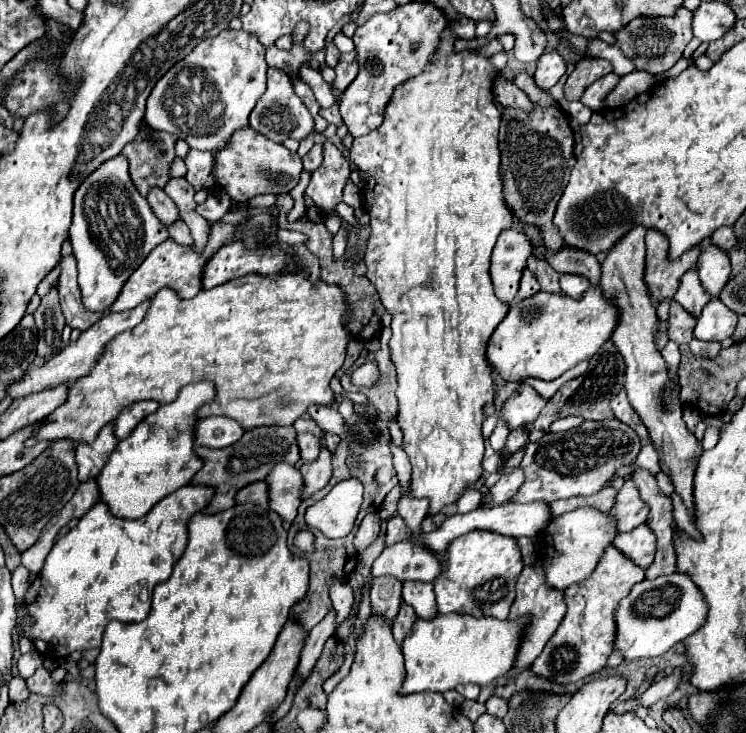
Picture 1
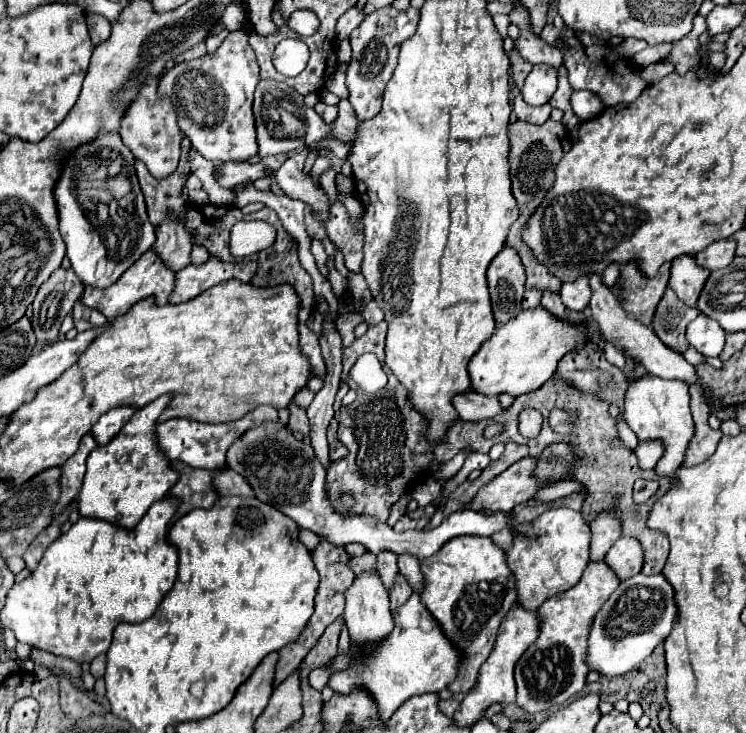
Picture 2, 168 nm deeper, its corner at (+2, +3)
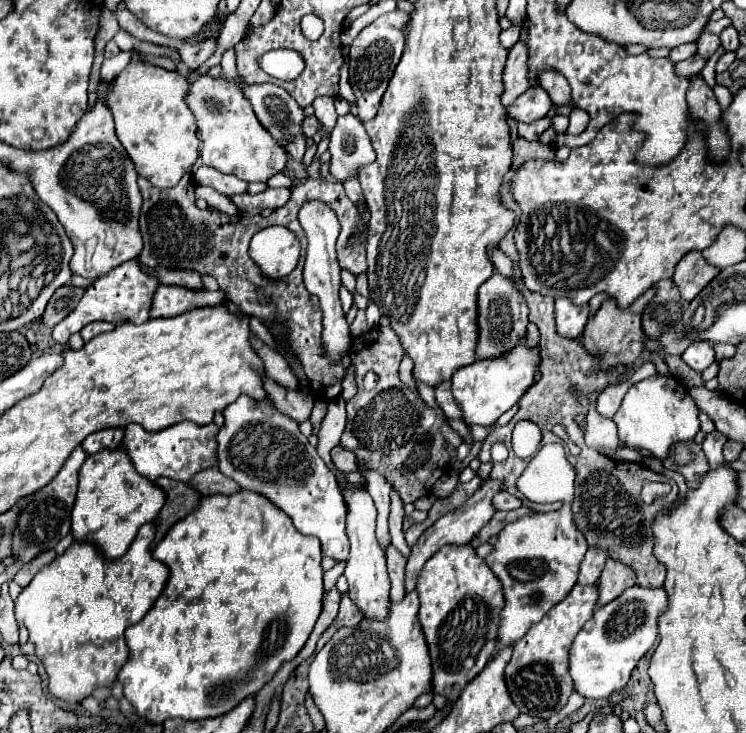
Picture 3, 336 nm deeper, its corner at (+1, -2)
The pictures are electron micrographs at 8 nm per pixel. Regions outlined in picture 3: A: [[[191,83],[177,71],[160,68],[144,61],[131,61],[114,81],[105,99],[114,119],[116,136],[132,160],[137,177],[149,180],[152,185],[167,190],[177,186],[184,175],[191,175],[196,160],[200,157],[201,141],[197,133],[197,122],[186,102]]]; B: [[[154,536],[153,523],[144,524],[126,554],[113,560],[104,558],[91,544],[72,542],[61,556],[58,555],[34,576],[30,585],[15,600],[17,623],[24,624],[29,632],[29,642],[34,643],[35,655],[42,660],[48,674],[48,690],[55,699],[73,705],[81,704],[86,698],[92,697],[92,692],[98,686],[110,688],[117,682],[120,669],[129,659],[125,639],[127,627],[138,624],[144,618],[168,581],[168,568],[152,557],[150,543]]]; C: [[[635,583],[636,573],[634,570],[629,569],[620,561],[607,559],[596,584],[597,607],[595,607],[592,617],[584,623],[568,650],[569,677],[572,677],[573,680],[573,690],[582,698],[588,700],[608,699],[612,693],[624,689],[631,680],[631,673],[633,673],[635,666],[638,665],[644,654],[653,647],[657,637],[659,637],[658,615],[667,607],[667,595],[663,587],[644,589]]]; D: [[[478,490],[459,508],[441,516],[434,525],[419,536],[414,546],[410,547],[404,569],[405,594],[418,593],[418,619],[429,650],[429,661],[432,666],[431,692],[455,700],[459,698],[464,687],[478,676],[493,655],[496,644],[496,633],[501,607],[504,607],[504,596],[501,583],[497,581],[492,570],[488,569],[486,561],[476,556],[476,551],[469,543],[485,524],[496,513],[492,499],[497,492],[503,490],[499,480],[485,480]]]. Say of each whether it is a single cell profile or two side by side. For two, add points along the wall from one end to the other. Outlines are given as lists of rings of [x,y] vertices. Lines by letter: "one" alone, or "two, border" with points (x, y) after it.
A: one
B: one
C: two, border (634, 585), (626, 589), (614, 600), (597, 607)
D: two, border (468, 544), (447, 544), (440, 547), (419, 569), (415, 579), (415, 590)

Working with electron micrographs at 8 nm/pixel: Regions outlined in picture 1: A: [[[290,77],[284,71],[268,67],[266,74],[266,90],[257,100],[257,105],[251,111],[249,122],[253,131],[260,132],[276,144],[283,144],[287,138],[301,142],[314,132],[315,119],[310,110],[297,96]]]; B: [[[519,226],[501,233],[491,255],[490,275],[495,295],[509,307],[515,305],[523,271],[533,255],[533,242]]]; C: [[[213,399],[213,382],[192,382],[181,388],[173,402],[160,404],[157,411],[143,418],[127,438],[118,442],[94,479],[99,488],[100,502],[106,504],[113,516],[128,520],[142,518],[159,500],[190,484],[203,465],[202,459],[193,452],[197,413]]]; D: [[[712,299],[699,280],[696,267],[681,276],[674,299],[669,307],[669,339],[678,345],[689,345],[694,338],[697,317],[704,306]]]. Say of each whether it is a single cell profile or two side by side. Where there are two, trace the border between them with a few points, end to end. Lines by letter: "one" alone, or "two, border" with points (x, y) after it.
A: one
B: one
C: one
D: two, border (674, 298), (684, 309), (696, 317)

